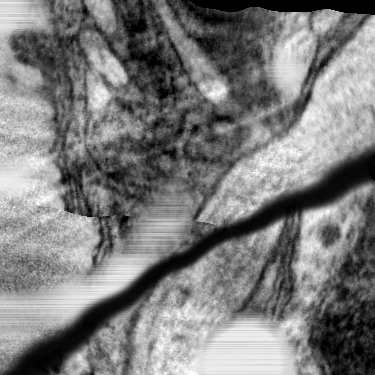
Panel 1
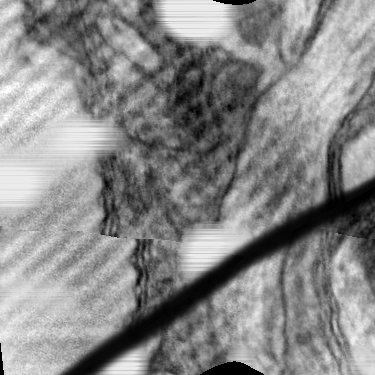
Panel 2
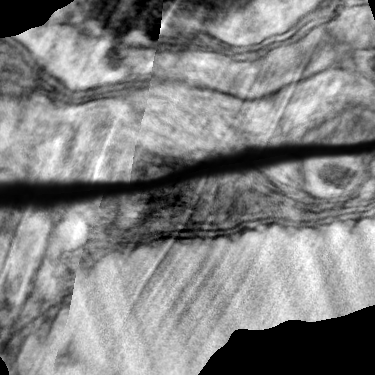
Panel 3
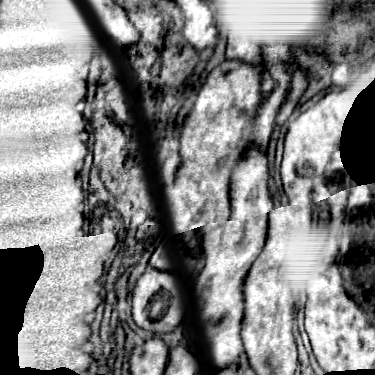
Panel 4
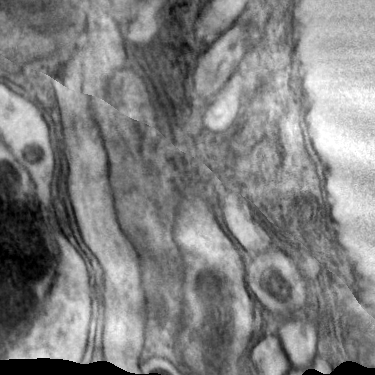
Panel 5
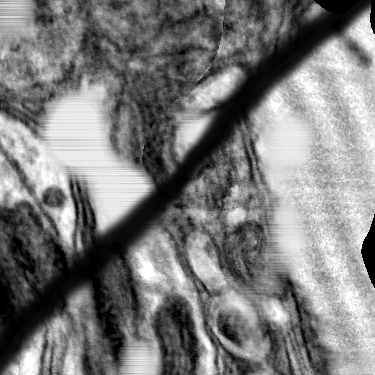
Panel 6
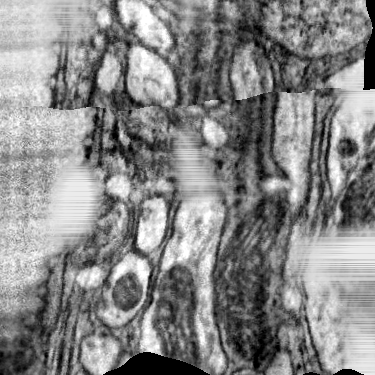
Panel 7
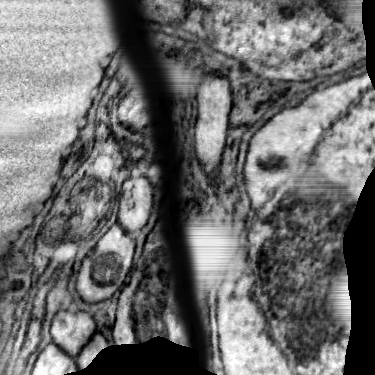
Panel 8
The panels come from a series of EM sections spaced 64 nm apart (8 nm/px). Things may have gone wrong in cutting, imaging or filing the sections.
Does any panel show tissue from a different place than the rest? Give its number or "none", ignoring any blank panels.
none

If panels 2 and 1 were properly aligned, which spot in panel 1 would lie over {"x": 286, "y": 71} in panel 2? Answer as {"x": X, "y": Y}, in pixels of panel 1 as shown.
{"x": 273, "y": 141}

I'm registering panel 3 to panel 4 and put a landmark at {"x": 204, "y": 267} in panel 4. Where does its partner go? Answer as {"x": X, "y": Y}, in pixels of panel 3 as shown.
{"x": 254, "y": 139}

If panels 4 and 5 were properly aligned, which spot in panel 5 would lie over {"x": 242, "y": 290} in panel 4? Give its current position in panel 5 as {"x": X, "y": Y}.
{"x": 143, "y": 270}

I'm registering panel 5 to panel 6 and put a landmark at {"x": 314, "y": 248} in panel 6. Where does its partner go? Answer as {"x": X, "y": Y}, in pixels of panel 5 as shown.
{"x": 371, "y": 215}

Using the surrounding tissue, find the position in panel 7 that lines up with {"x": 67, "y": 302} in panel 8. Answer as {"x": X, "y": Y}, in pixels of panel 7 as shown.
{"x": 96, "y": 325}

